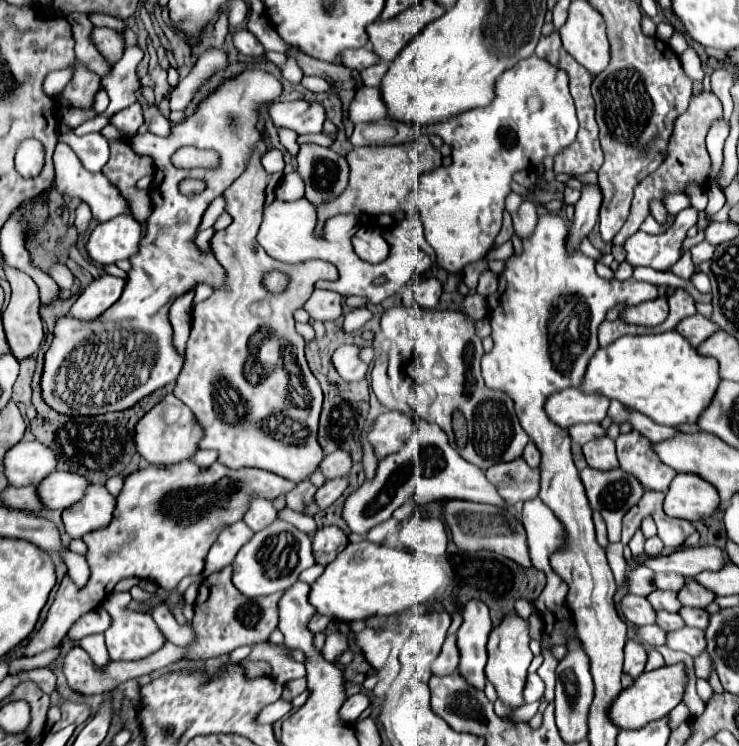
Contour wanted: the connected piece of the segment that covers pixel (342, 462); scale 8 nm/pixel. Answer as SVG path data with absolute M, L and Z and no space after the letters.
M337 450L337 452L327 454L327 456L321 460L319 470L321 470L321 474L325 476L325 480L333 480L333 478L347 476L349 470L351 470L351 458L349 458L349 452Z

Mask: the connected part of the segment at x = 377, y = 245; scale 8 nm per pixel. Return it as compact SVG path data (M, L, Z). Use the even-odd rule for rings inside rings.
M359 228L353 236L353 248L361 260L371 264L383 262L389 254L389 244L385 242L381 228Z

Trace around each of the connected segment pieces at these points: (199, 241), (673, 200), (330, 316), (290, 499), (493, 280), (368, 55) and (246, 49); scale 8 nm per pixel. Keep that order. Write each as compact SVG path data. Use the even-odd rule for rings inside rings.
M211 227L204 230L203 232L200 232L197 235L195 243L204 254L207 254L211 251L211 245L209 241L211 240L214 234L215 230Z
M669 194L669 196L665 196L663 204L665 204L667 212L677 212L677 208L687 208L689 200L685 194Z
M313 290L311 298L305 302L305 310L307 314L313 318L313 320L321 320L321 322L327 322L327 320L337 320L343 310L341 310L341 302L343 298L337 294L337 292L331 292L331 290Z
M301 480L291 492L287 492L285 500L287 500L287 506L291 510L297 510L297 512L303 512L303 514L309 514L309 516L315 516L319 512L319 508L315 506L313 502L313 494L317 492L317 488L309 482L309 480Z
M488 270L481 274L476 291L485 297L497 291L498 277Z
M359 48L359 50L345 50L341 52L341 64L345 68L351 68L351 70L357 70L361 72L363 68L367 66L373 66L377 64L379 58L375 52L371 52L369 48Z
M249 30L235 32L233 34L233 44L245 56L261 56L265 52L265 48L261 46L261 42Z

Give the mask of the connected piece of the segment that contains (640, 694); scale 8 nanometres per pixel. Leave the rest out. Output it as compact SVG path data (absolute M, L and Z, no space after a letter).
M683 664L663 666L653 672L643 672L629 688L623 688L611 702L611 712L607 712L609 720L615 722L621 730L639 730L653 720L661 720L671 712L681 700L685 690L685 668Z

